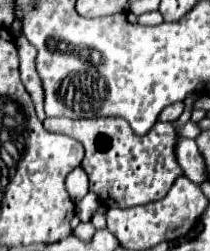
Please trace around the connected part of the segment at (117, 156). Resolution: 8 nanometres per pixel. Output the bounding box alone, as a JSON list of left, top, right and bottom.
[45,117,183,207]

